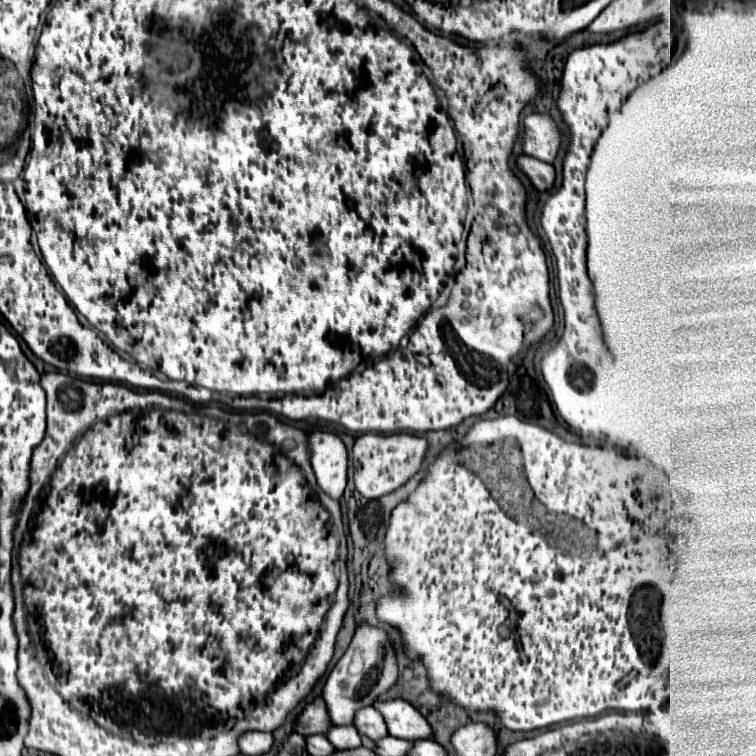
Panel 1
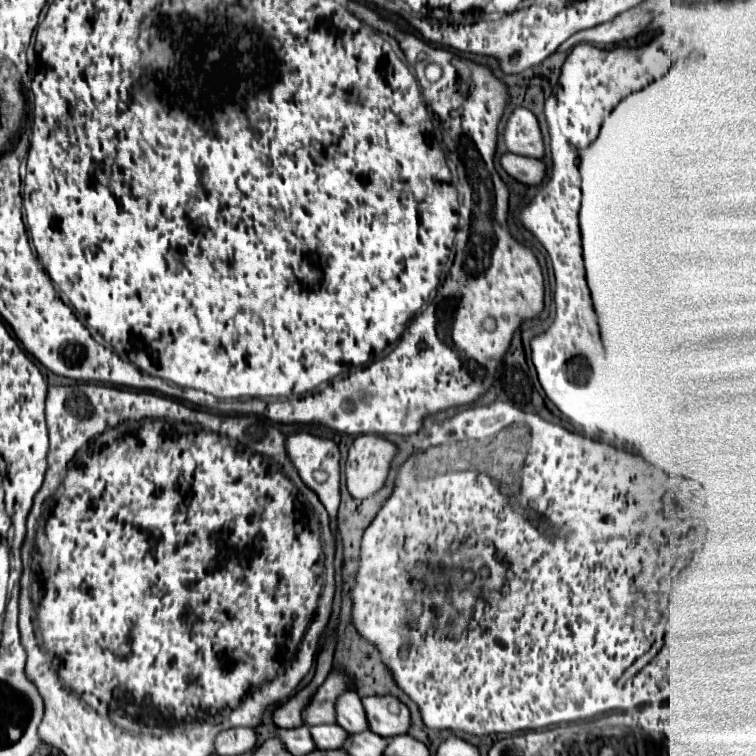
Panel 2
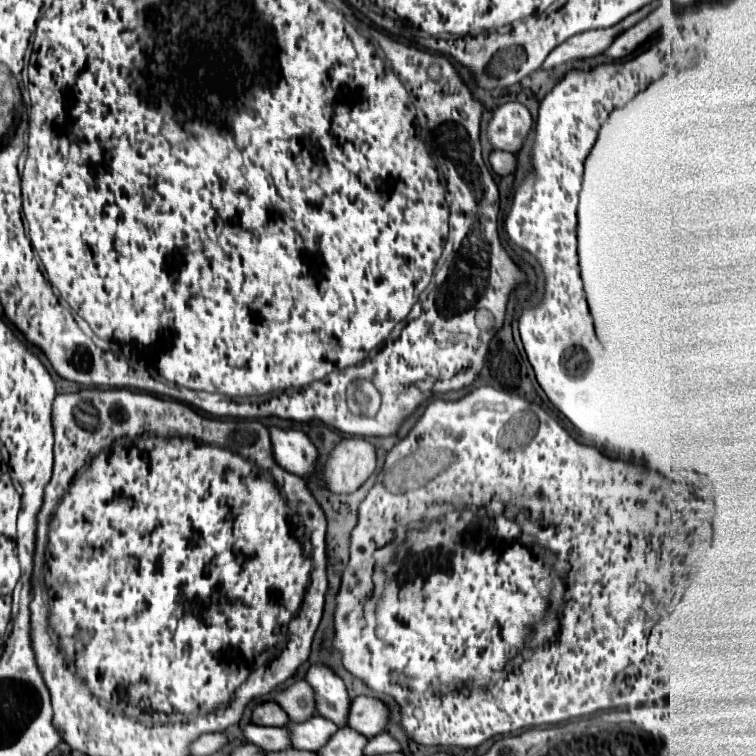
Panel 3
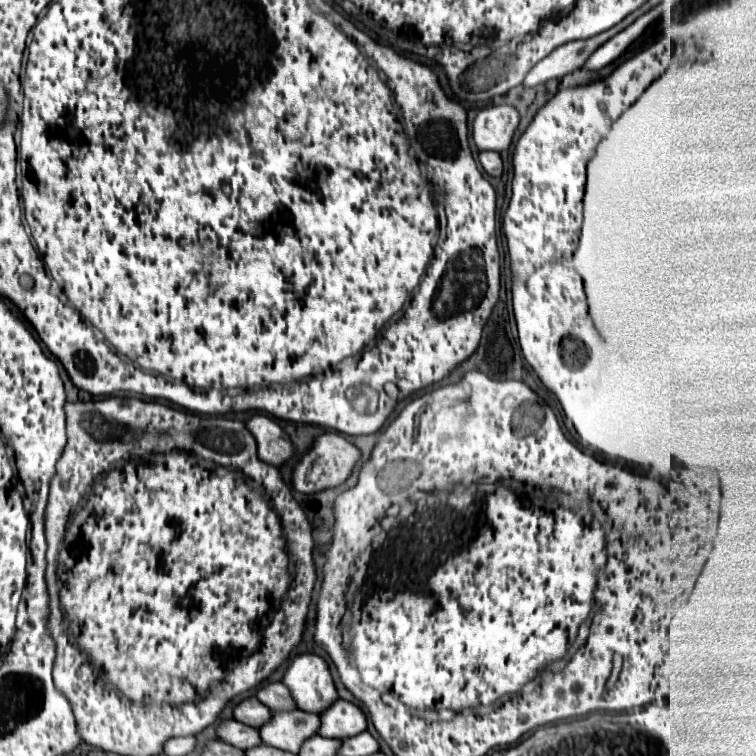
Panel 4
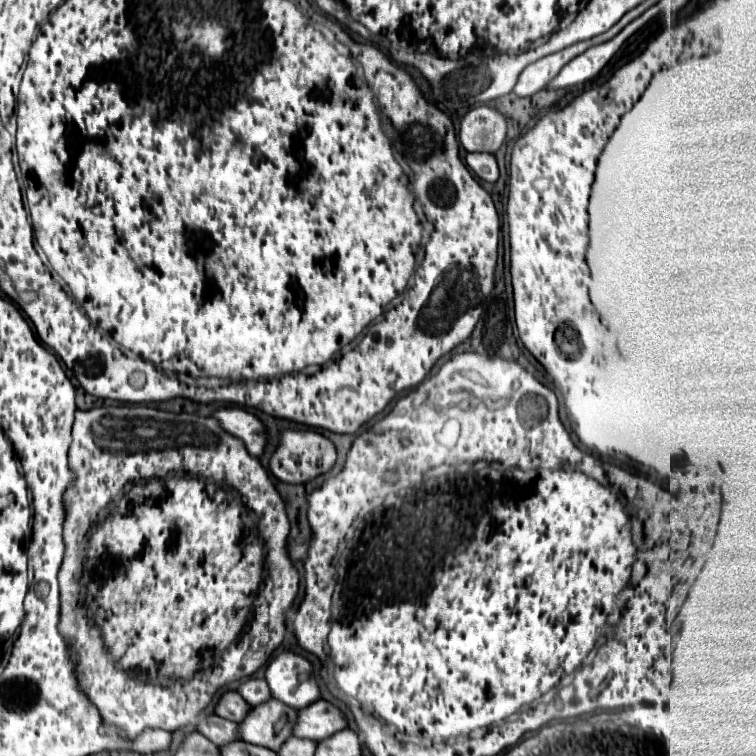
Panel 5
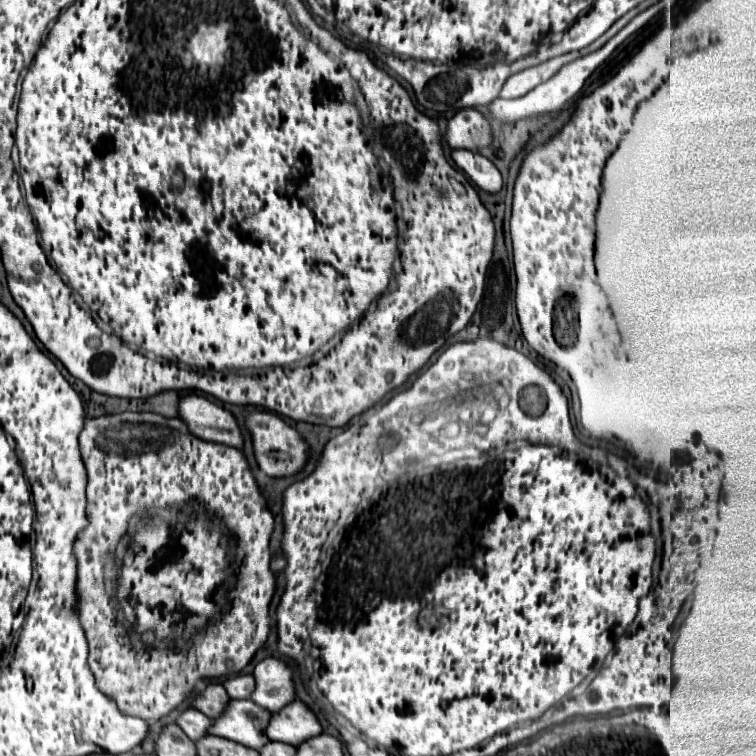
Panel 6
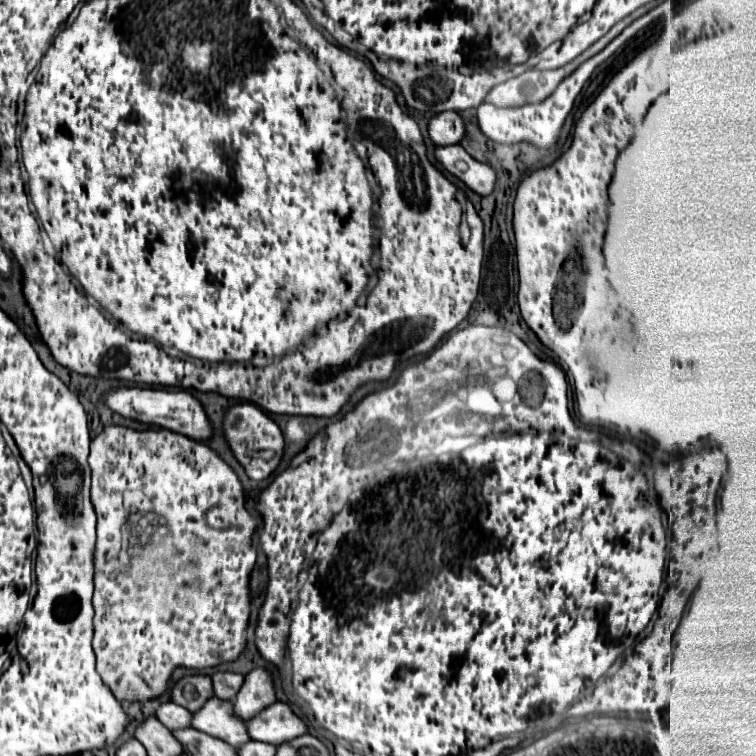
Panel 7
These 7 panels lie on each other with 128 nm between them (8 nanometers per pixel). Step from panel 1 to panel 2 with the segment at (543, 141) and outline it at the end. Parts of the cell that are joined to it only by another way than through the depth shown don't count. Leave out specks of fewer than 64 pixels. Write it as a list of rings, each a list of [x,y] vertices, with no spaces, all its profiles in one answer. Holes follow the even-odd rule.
[[[522,106],[514,108],[508,118],[504,128],[504,142],[512,154],[530,156],[530,158],[542,158],[544,154],[538,120],[528,108]]]

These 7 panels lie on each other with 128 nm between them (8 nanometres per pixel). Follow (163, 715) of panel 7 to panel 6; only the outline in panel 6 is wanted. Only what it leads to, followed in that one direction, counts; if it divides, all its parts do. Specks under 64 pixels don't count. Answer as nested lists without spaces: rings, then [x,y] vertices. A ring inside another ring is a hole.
[[[186,708],[178,714],[176,724],[184,730],[184,734],[190,740],[198,740],[206,734],[206,728],[210,724],[210,718],[206,718],[202,712],[198,712],[196,708]]]

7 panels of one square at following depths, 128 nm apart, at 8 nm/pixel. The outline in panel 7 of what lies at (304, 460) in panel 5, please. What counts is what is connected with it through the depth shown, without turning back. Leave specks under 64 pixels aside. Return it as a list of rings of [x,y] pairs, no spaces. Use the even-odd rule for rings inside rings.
[[[240,402],[226,408],[224,418],[222,418],[222,428],[224,428],[224,438],[234,458],[242,464],[250,480],[264,480],[276,470],[284,452],[284,436],[278,424],[272,418],[268,418],[258,406]]]

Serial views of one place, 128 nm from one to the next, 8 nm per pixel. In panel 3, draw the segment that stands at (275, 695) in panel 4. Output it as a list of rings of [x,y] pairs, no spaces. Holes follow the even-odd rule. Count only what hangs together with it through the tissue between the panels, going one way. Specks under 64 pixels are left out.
[[[304,680],[294,682],[292,686],[288,686],[282,692],[278,692],[274,696],[274,702],[294,722],[304,722],[304,720],[308,720],[310,716],[316,714],[316,710],[314,710],[314,692]]]

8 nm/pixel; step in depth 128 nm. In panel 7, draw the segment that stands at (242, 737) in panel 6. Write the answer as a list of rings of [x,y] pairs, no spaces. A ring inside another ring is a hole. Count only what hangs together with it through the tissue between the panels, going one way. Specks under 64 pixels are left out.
[[[216,696],[208,698],[206,704],[192,714],[192,728],[212,734],[214,738],[220,738],[232,746],[240,746],[248,742],[246,722],[232,716],[232,704],[224,702]]]

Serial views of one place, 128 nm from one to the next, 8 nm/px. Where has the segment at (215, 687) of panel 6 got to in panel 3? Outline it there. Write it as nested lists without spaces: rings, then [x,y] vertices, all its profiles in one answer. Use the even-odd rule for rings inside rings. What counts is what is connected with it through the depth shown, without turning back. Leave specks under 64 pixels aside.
[[[262,702],[252,710],[252,724],[258,726],[284,726],[288,722],[286,712],[276,702]]]

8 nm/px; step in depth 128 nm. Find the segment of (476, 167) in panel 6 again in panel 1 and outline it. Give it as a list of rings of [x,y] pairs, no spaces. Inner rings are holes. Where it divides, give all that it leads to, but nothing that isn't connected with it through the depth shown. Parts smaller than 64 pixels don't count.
[[[520,156],[516,160],[518,168],[528,176],[528,180],[538,188],[538,190],[548,190],[552,184],[554,184],[554,168],[552,164],[548,162],[542,162],[542,160],[536,160],[532,156]]]

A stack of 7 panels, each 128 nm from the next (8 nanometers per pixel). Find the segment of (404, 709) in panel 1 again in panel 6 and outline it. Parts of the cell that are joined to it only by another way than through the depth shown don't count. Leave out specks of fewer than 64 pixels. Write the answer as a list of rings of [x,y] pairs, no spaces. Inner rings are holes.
[[[294,700],[282,710],[274,712],[268,726],[264,728],[264,734],[270,740],[292,746],[298,746],[300,742],[318,736],[320,732],[322,732],[320,722],[300,700]]]

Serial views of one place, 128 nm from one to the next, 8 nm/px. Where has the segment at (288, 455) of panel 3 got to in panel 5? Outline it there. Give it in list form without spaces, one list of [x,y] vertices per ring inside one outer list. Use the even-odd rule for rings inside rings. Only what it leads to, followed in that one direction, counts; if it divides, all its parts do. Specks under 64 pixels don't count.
[[[218,408],[212,414],[214,420],[232,436],[240,438],[252,456],[260,456],[264,450],[262,422],[242,408]]]

